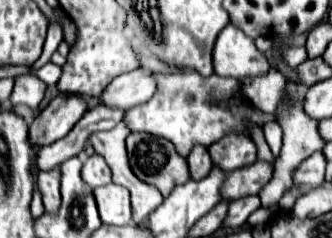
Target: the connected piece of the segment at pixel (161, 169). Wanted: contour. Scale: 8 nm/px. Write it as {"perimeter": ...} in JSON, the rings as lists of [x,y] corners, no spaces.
{"perimeter":[[[132,132],[126,138],[126,148],[128,148],[128,158],[130,158],[130,168],[132,172],[142,180],[148,182],[152,186],[156,186],[160,190],[160,194],[164,198],[170,196],[170,192],[178,186],[178,184],[186,184],[190,180],[190,170],[188,170],[188,162],[174,150],[174,144],[168,142],[166,138],[158,138],[158,136],[150,136],[144,132]]]}

